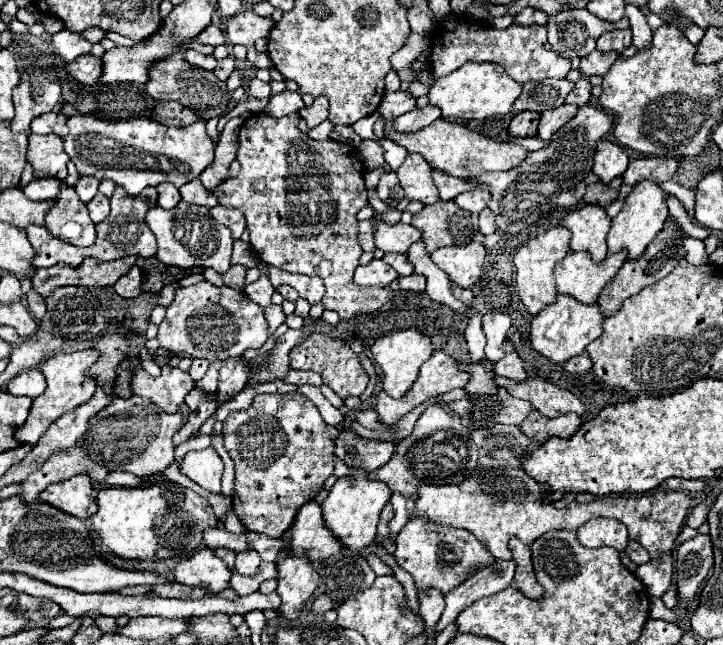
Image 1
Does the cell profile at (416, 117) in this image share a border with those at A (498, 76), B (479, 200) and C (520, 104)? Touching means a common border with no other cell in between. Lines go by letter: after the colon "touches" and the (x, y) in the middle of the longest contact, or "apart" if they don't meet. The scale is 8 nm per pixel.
A: touches (436, 107)
B: apart
C: apart

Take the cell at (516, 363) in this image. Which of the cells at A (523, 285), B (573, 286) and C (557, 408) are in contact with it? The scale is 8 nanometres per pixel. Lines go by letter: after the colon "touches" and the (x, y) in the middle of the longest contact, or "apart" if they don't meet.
A: apart
B: apart
C: touches (511, 379)

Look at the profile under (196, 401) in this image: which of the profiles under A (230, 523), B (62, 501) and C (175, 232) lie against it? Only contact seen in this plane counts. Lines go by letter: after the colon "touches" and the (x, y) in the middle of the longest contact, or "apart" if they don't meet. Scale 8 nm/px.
A: apart
B: apart
C: apart

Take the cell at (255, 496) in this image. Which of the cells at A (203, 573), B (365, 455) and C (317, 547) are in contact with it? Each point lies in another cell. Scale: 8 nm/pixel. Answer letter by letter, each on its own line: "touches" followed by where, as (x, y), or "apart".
A: apart
B: touches (334, 442)
C: touches (298, 511)

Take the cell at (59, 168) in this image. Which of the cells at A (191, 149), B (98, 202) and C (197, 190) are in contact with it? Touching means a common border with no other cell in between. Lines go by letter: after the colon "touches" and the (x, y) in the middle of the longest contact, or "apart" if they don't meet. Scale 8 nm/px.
A: touches (64, 149)
B: apart
C: apart

